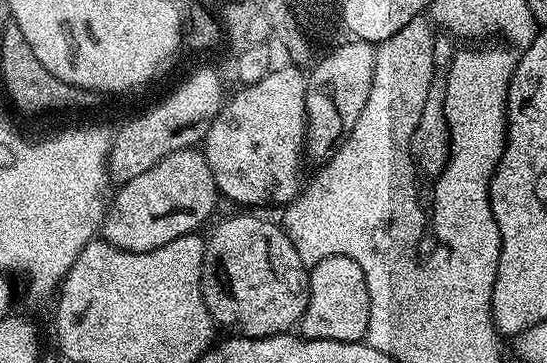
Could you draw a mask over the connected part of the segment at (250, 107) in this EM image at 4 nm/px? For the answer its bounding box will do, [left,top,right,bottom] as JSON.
[202,63,305,207]

